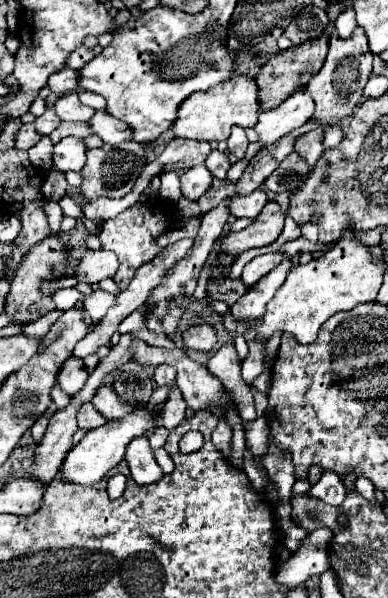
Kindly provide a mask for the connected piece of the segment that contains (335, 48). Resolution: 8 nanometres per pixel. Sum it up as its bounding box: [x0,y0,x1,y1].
[306,28,372,128]

